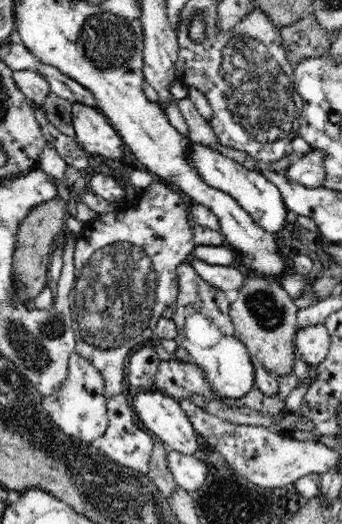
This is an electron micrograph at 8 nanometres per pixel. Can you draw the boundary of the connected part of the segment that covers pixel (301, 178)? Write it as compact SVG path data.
M312 150L306 152L297 163L293 163L284 172L284 176L292 182L302 184L305 188L323 187L324 168L322 152Z

